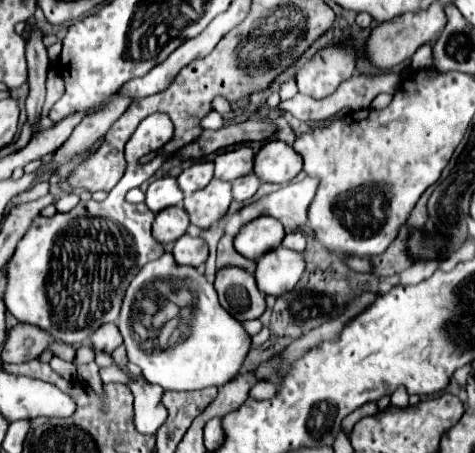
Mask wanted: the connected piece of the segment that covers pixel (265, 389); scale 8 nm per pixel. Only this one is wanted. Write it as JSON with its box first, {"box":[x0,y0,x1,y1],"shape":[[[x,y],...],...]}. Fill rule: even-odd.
{"box":[250,383,276,399],"shape":[[[256,383],[252,389],[250,389],[250,397],[252,399],[270,399],[270,395],[274,397],[276,395],[276,387],[272,383]]]}

